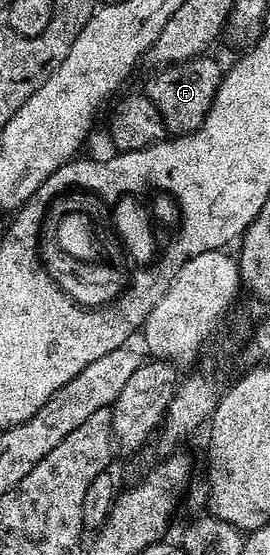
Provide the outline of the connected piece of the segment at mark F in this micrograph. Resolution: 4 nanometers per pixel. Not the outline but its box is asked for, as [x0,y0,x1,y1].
[144,54,224,135]

